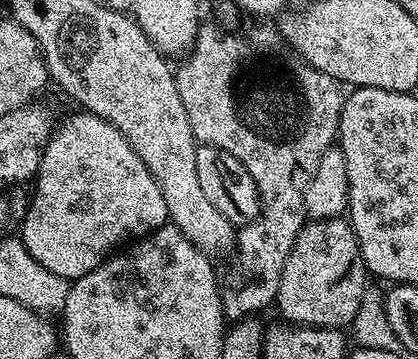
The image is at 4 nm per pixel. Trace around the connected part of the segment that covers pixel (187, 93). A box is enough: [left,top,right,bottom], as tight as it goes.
[174,23,342,322]

